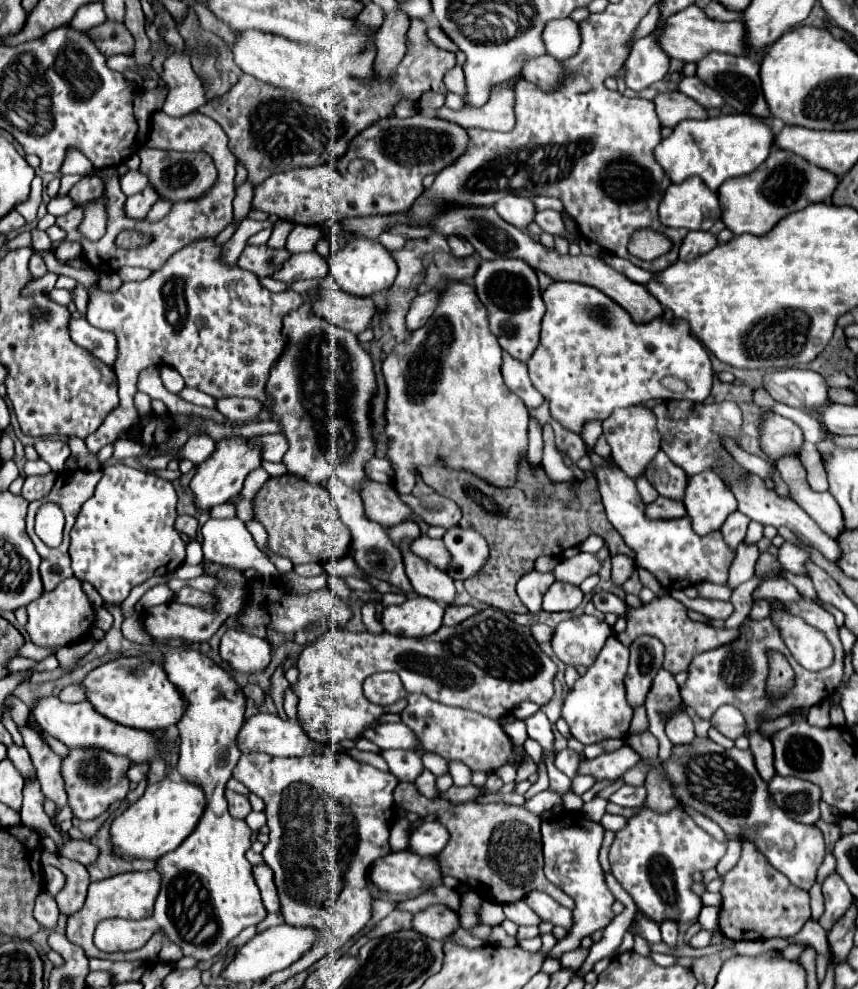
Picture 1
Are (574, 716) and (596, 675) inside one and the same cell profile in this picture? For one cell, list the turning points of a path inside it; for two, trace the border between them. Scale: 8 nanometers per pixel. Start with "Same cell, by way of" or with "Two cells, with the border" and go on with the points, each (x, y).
Same cell, by way of (589, 695)

